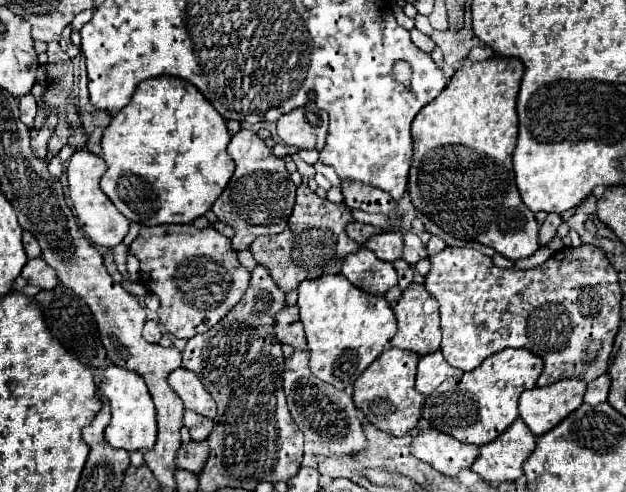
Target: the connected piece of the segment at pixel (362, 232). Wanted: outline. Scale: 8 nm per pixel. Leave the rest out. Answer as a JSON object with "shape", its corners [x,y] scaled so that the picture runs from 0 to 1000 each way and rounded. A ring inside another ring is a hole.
{"shape":[[[558,453],[558,457],[554,457],[554,478],[558,478],[564,490],[570,490],[573,498],[583,498],[593,478],[609,474],[609,470],[612,470],[609,461],[596,461],[596,457],[583,457],[583,453]]]}

